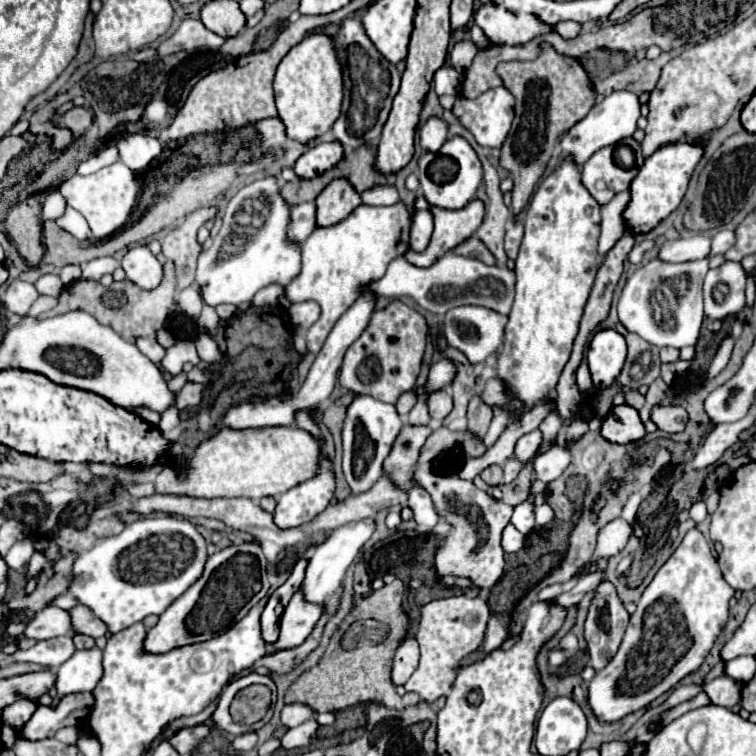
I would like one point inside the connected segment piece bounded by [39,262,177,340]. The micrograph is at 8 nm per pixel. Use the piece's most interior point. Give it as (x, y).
(131, 312)

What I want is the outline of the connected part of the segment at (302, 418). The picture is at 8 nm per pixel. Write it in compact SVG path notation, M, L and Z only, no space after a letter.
M303 410L303 412L297 412L297 424L301 426L301 428L307 428L317 440L321 440L321 430L319 430L319 426L309 418L309 414Z

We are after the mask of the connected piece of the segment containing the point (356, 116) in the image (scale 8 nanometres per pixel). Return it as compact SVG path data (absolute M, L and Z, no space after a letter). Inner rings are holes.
M359 16L345 18L339 24L337 34L331 36L331 40L333 40L333 46L335 46L337 54L341 54L343 48L345 48L343 62L339 58L339 64L341 64L341 70L343 70L343 84L345 84L343 110L341 110L339 120L331 128L331 138L341 142L345 148L361 148L361 146L375 148L375 144L379 140L379 134L381 134L381 126L385 124L385 120L381 122L381 116L377 116L379 108L381 108L381 112L385 112L387 106L391 106L391 100L395 98L395 94L399 90L401 74L397 72L397 66L387 62L377 52L373 42L369 42L369 36L365 34L362 18ZM371 54L375 54L377 60L371 58Z

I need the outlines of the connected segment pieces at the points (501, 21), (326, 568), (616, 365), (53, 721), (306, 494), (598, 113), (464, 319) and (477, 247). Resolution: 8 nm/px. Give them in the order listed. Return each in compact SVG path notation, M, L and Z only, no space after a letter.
M491 2L481 6L477 12L477 26L493 44L525 44L539 34L553 32L553 26L541 22L537 16L523 14L515 16L507 10L493 6Z
M365 518L365 520L357 520L357 522L349 522L341 528L335 528L329 538L319 544L319 546L313 546L309 550L309 566L307 566L307 572L305 572L305 580L303 580L303 592L305 592L305 598L309 602L325 602L335 590L337 586L341 586L341 580L343 580L343 574L347 572L347 568L351 566L351 562L355 560L355 556L359 554L361 546L371 538L371 534L375 532L375 520L373 518Z
M613 328L599 330L591 338L589 352L587 352L593 384L597 388L611 386L611 382L619 376L625 364L625 356L627 356L625 338Z
M69 694L57 702L57 706L39 706L31 720L23 728L23 736L29 740L53 738L57 730L77 726L93 710L93 694Z
M321 446L317 474L297 486L287 490L275 508L275 524L279 528L291 528L309 522L319 512L323 512L335 496L335 474L333 462Z
M621 90L621 92L613 92L613 94L605 96L561 140L561 158L573 156L577 164L585 164L589 160L589 156L595 154L597 150L601 150L605 146L611 146L611 144L615 144L615 142L619 142L623 138L633 136L633 132L637 130L639 116L641 116L641 102L639 102L639 96L637 94L627 92L627 90Z
M459 306L459 308L451 308L445 314L443 330L445 330L449 346L461 350L471 364L477 364L477 362L485 362L487 356L497 352L497 348L501 346L505 322L507 322L507 316L497 314L495 310L479 308L479 306Z
M469 238L469 240L465 240L463 244L459 244L459 246L455 248L455 252L461 254L461 256L477 258L477 260L489 264L489 266L495 266L495 264L497 264L497 262L495 262L495 256L489 252L489 248L487 248L479 238Z

